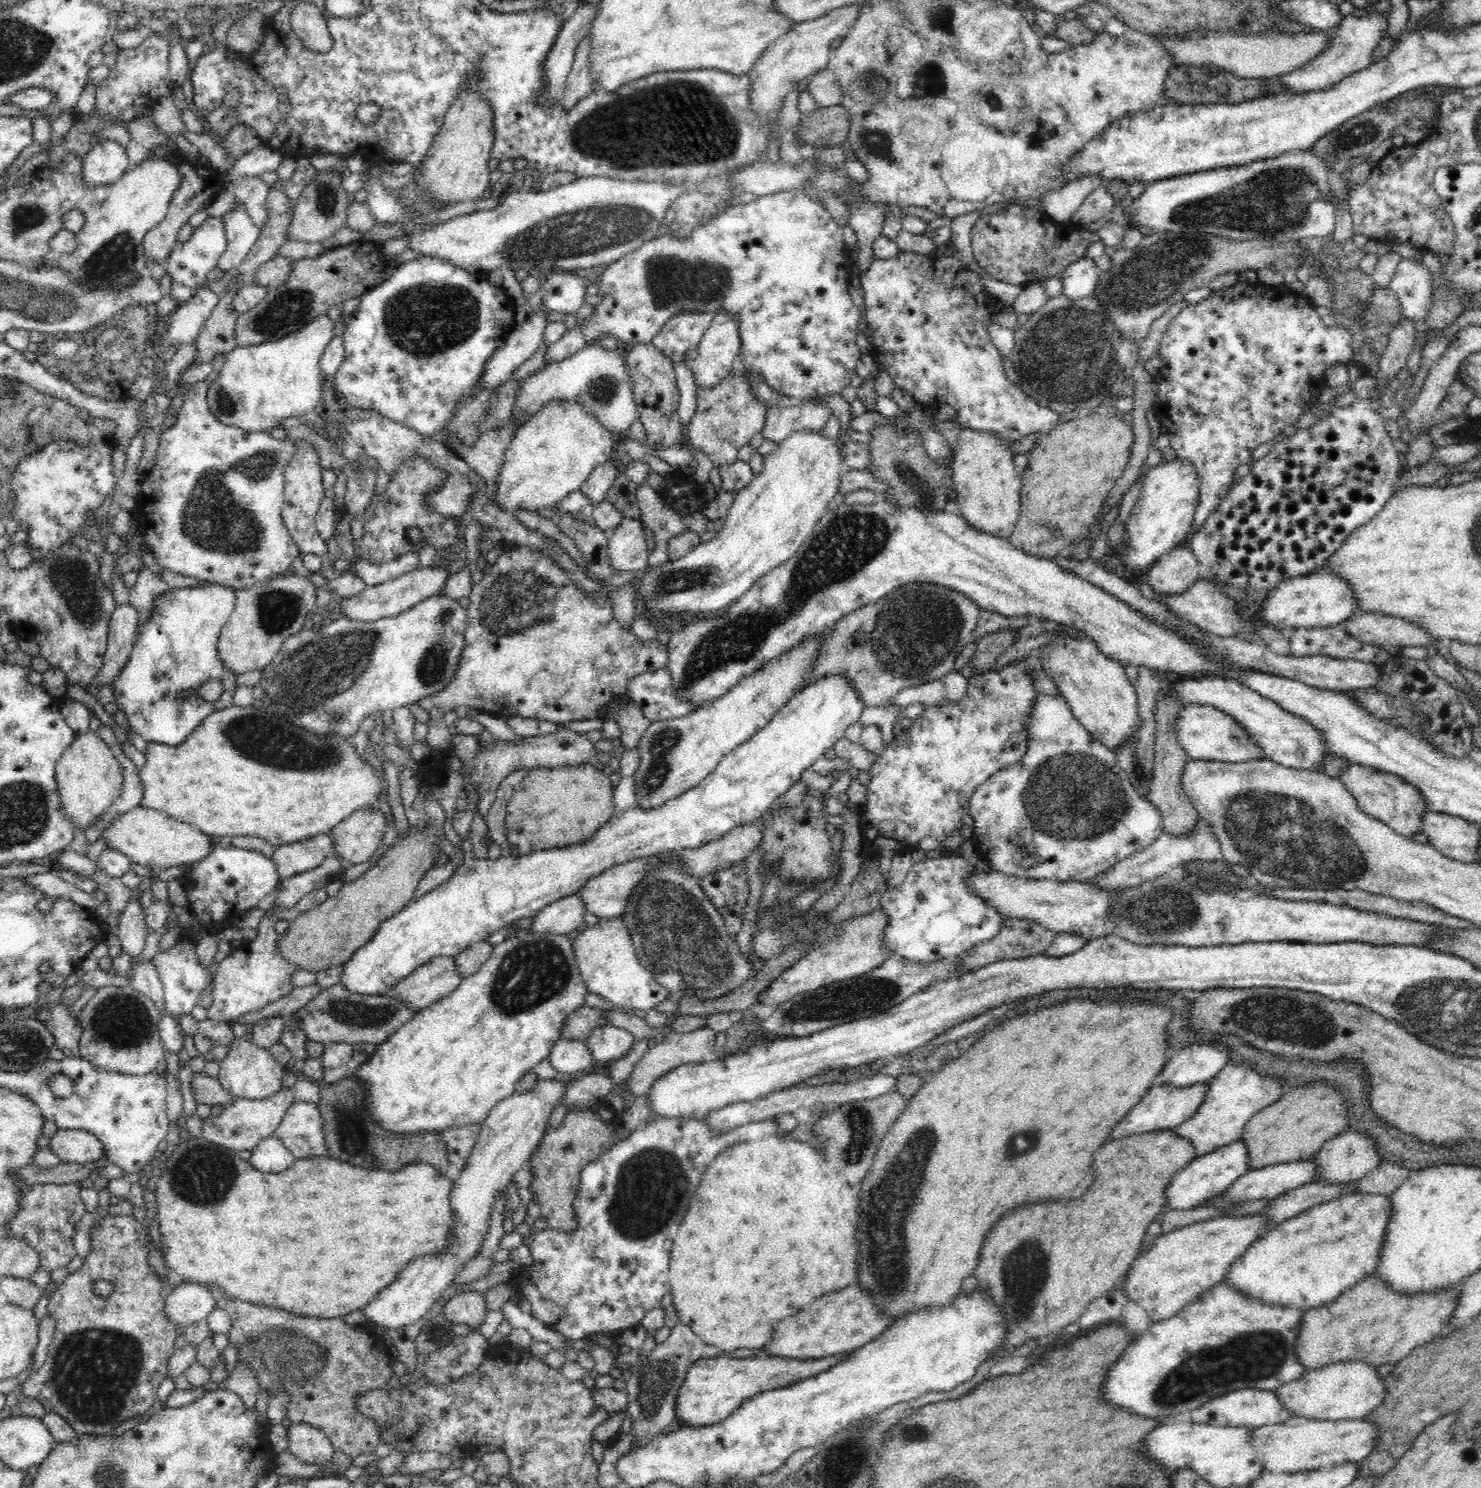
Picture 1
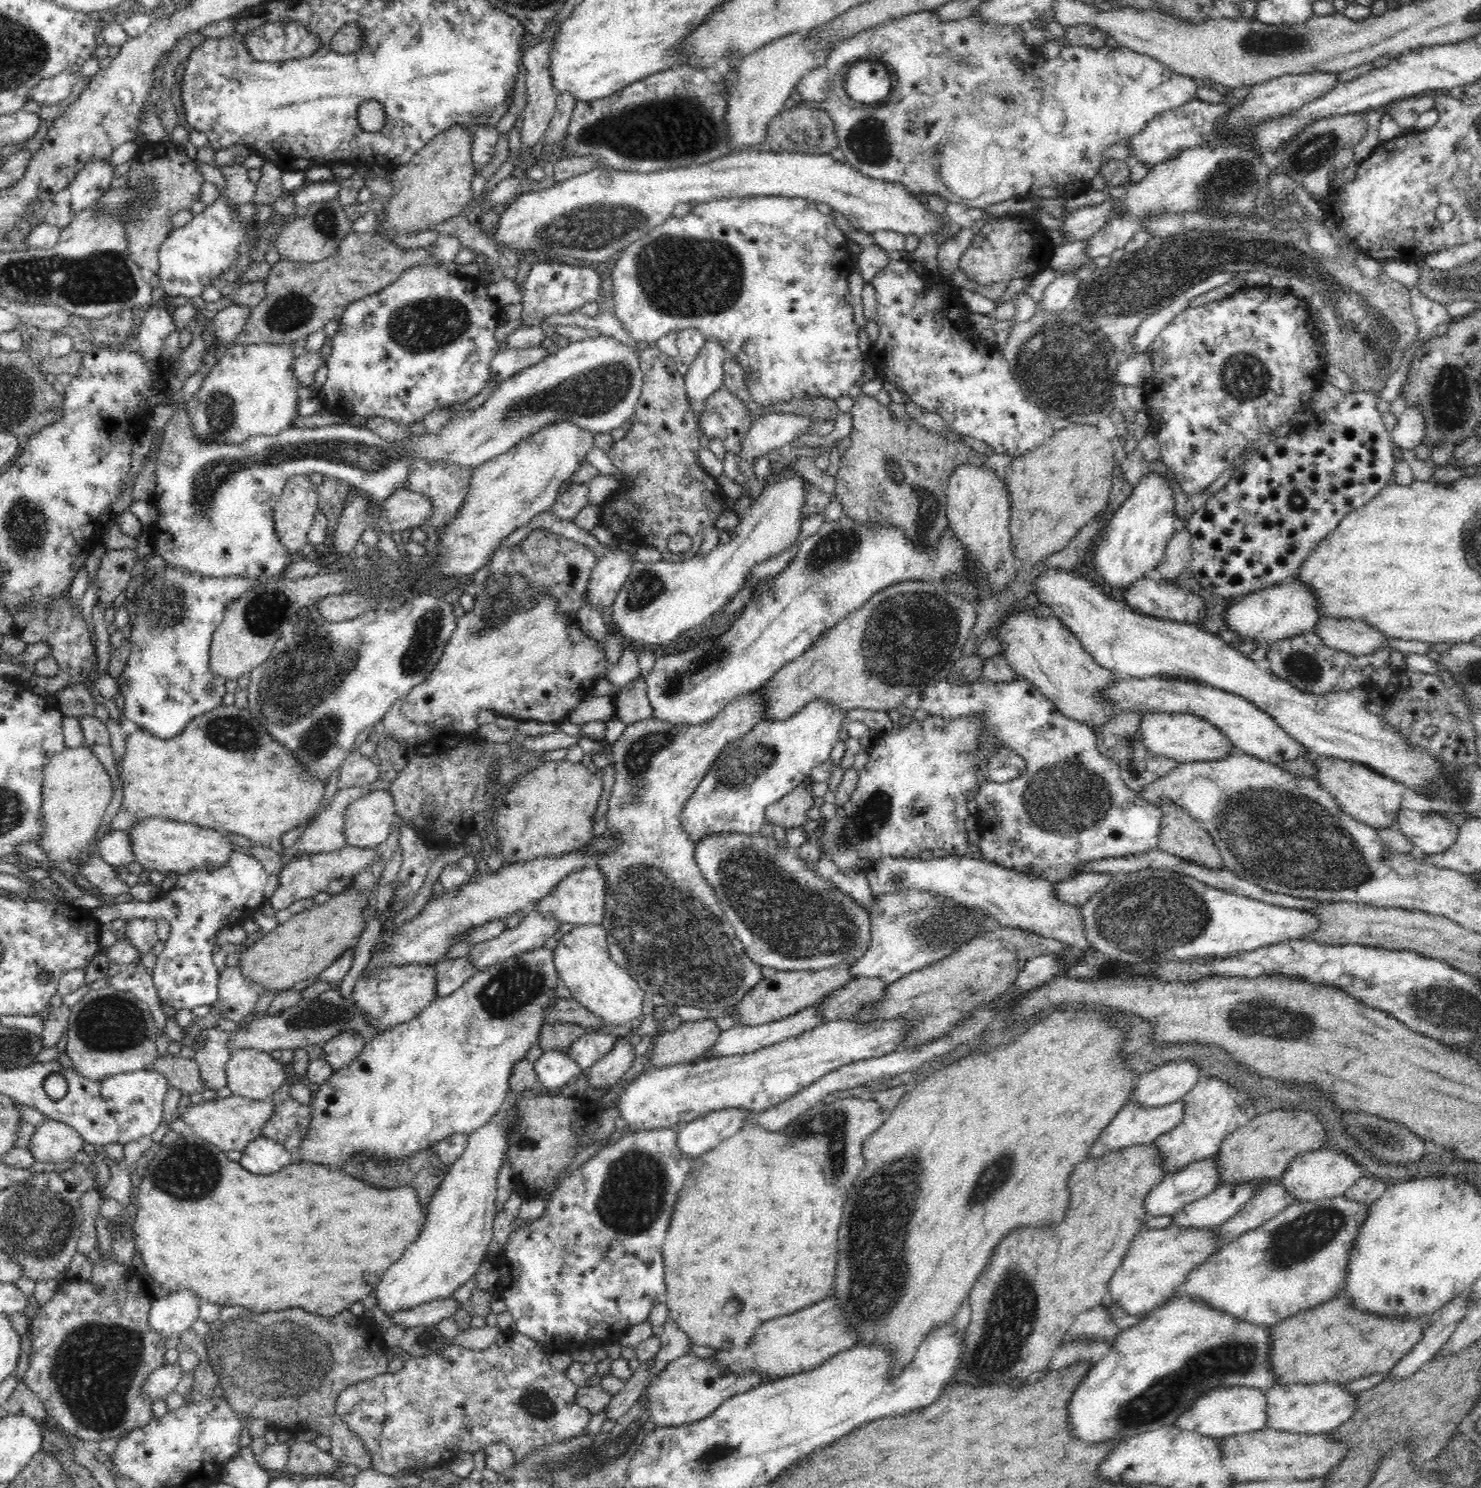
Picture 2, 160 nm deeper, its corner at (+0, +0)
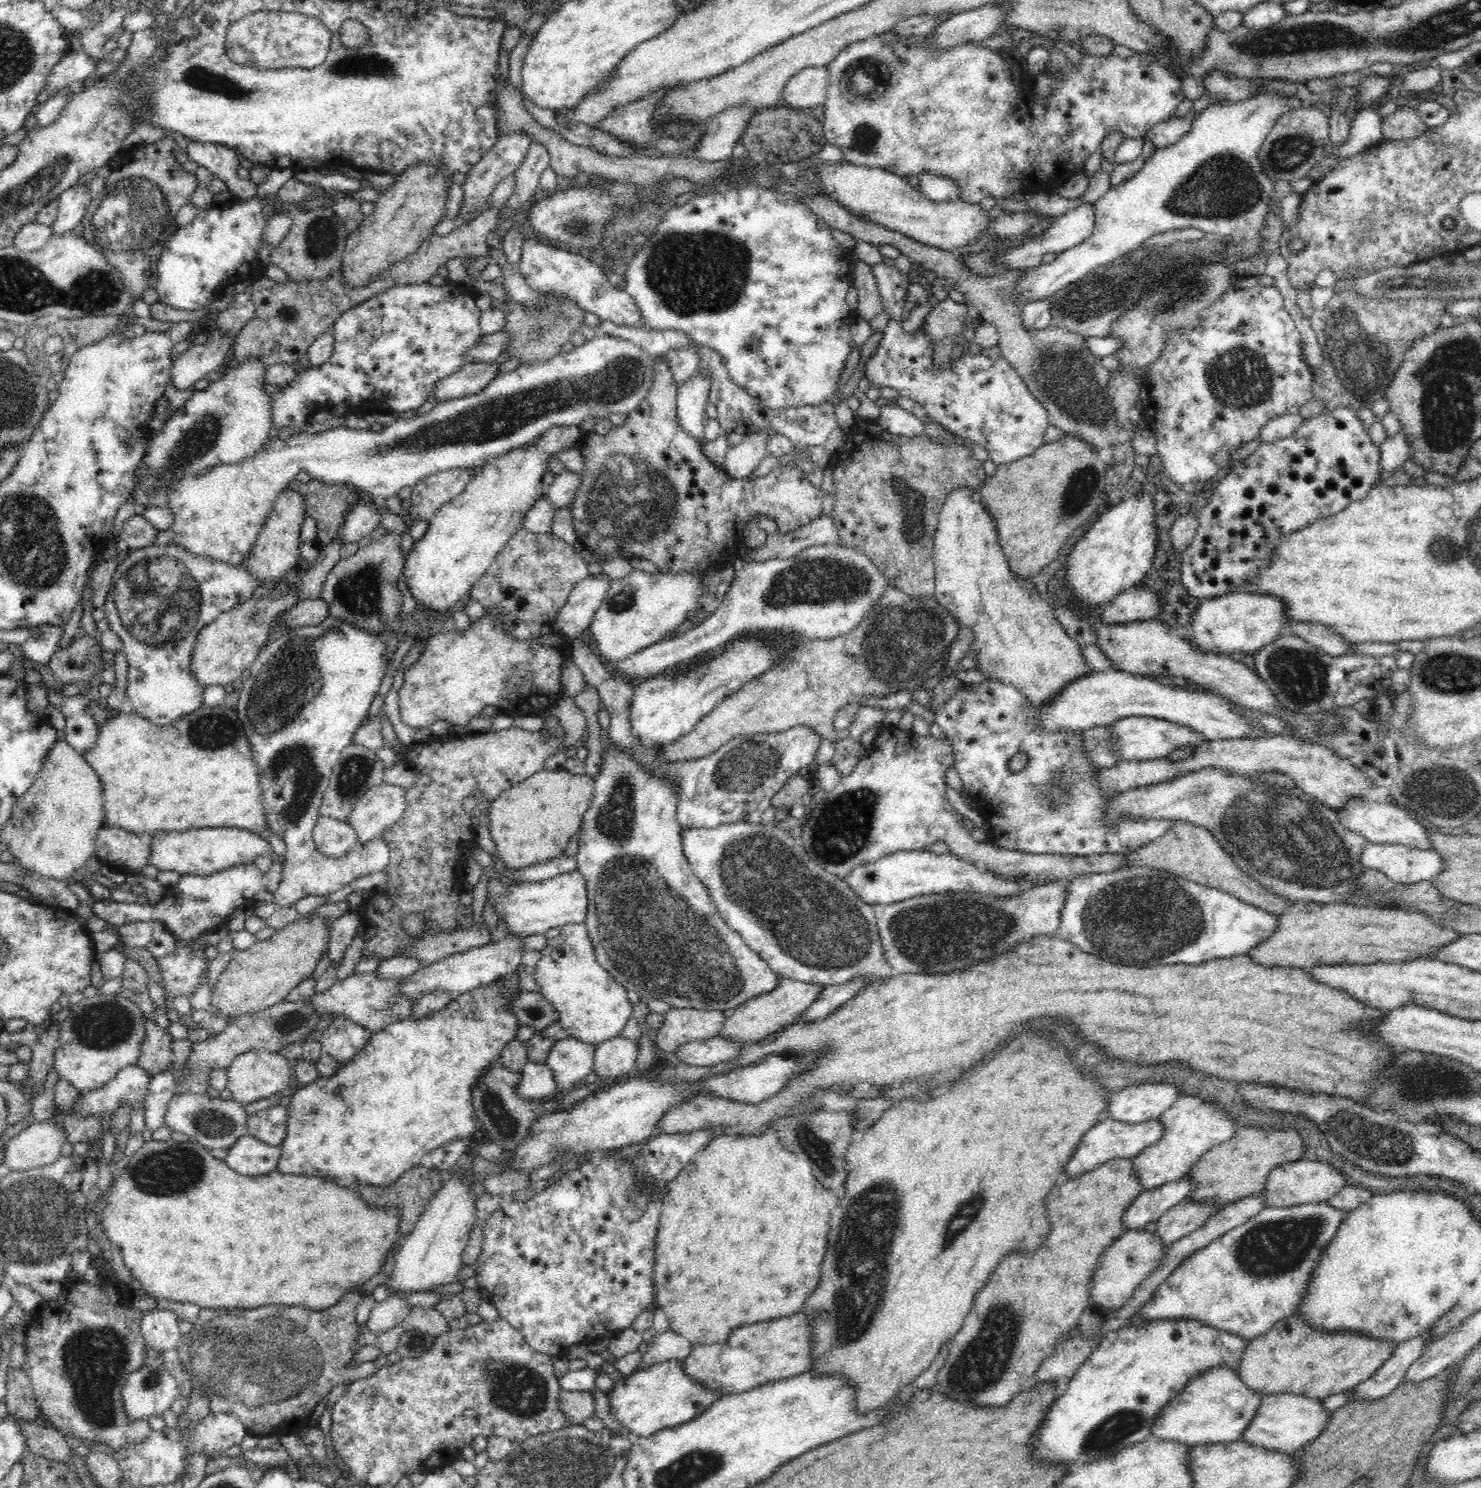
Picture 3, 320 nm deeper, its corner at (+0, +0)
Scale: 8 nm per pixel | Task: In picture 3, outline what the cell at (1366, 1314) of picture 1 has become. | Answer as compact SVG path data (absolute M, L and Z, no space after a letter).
M1292 1314L1276 1322L1268 1332L1250 1339L1237 1375L1248 1388L1262 1396L1292 1392L1324 1400L1368 1380L1396 1348L1395 1342L1377 1340L1359 1332L1314 1330L1301 1316Z

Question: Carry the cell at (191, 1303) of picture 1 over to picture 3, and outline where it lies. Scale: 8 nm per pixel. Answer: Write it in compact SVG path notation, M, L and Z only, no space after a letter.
M156 1308L144 1312L140 1330L146 1347L154 1351L170 1351L179 1343L179 1318L168 1308Z

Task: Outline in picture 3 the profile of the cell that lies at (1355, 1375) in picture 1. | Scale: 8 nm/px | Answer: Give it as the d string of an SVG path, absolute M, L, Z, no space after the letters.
M1292 1392L1263 1395L1254 1418L1240 1439L1274 1452L1294 1452L1310 1444L1326 1428L1331 1414L1324 1410L1322 1400Z

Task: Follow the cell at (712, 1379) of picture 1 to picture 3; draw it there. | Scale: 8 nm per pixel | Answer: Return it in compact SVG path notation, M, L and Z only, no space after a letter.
M680 1360L664 1361L663 1363L652 1365L647 1369L634 1370L629 1376L622 1375L619 1379L615 1380L613 1389L607 1392L611 1413L614 1414L616 1420L624 1428L627 1428L635 1438L650 1436L652 1433L658 1432L663 1428L688 1422L701 1412L704 1412L708 1406L722 1395L719 1390L712 1392L704 1388L701 1384L698 1384L691 1376L688 1376L683 1371Z

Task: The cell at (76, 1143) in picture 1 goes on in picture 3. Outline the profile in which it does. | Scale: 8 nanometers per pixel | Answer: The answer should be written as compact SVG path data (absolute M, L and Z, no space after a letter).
M35 1122L14 1135L3 1148L3 1163L11 1171L23 1171L52 1164L67 1142L60 1122Z

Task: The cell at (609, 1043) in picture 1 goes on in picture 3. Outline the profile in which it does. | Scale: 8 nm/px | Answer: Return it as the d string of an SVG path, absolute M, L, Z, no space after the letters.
M575 1038L557 1040L545 1060L556 1081L556 1091L582 1083L593 1070L595 1048Z

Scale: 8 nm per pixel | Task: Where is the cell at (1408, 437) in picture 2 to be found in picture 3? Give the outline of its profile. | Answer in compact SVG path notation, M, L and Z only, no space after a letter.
M1403 430L1387 438L1379 447L1381 452L1379 478L1380 482L1384 482L1396 472L1396 468L1400 468L1408 460L1410 447Z

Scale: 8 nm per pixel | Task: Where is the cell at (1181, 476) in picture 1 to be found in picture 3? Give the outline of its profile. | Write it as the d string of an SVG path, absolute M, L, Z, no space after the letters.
M1134 494L1108 504L1090 529L1070 550L1065 578L1077 603L1083 608L1100 610L1115 596L1134 587L1150 570L1156 552L1157 526L1154 524L1153 495Z

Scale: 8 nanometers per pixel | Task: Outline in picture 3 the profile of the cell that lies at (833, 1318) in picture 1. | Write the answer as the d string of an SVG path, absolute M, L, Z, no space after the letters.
M804 1314L786 1316L780 1320L768 1320L764 1324L750 1324L742 1326L730 1332L730 1340L726 1344L696 1344L692 1348L692 1354L681 1360L683 1371L691 1376L704 1388L716 1392L719 1390L724 1396L740 1394L768 1382L787 1379L798 1376L809 1370L812 1364L812 1339L811 1328L808 1328L808 1320Z

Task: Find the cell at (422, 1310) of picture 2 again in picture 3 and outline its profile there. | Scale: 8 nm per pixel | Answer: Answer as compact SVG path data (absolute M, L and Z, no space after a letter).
M390 1295L382 1302L375 1302L366 1322L367 1326L375 1334L386 1332L406 1320L412 1309L413 1306L408 1301Z

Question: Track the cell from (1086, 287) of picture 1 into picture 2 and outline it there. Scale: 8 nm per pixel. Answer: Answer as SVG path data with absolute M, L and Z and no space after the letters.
M1060 274L1045 290L1042 292L1042 301L1038 304L1038 310L1045 310L1048 313L1056 313L1068 310L1078 296L1080 288L1080 277L1076 275Z

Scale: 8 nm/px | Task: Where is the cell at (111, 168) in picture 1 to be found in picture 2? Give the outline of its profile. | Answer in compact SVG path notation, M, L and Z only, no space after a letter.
M96 158L88 162L69 184L70 206L74 216L88 208L110 190L114 167L108 158Z

